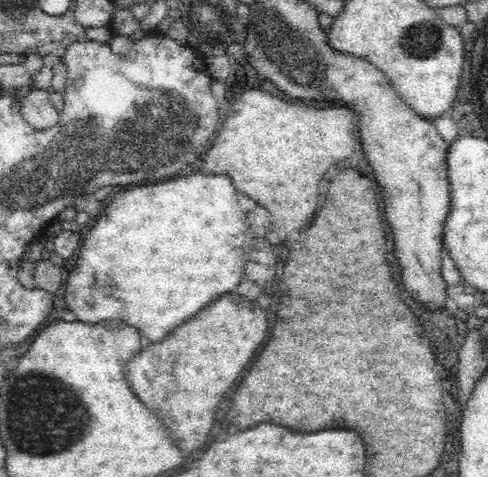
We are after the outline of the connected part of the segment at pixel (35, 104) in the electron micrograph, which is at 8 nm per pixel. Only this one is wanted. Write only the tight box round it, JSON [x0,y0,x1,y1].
[20,88,59,130]

